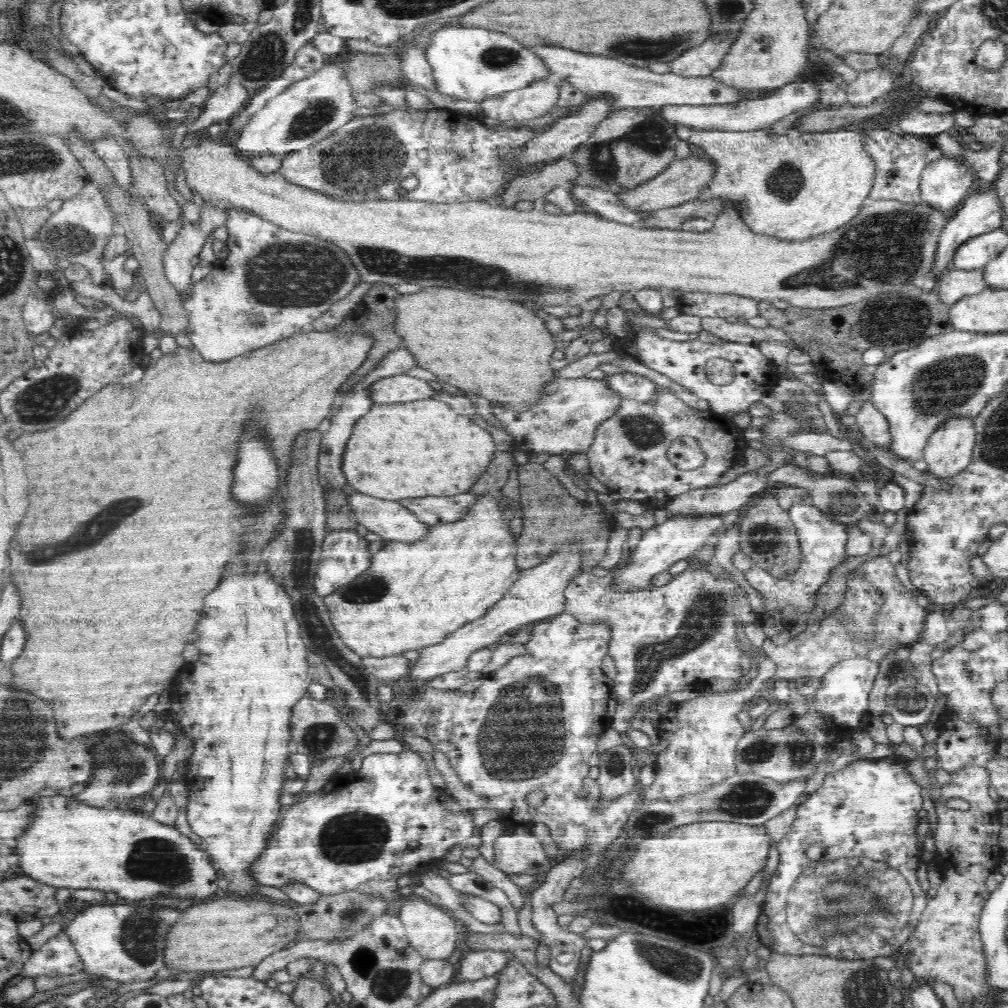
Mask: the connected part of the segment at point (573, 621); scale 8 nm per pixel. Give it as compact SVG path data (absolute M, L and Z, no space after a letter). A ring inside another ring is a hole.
M560 614L552 620L532 624L524 633L526 654L508 660L502 668L485 675L479 688L473 692L462 692L424 687L392 721L399 735L404 730L415 732L416 736L431 742L433 748L447 756L460 781L486 799L486 808L499 811L497 820L505 823L504 832L516 827L530 828L536 822L542 822L549 828L561 853L569 856L588 849L590 856L600 853L608 855L625 836L624 825L629 814L642 804L641 796L646 789L638 781L634 792L616 798L608 808L597 808L601 799L599 784L588 777L588 760L596 752L598 736L612 727L610 724L617 710L600 708L614 704L612 700L594 700L588 694L592 688L610 688L613 683L613 679L602 670L602 661L609 655L612 640L609 626L602 623L582 624L574 617ZM536 790L542 790L546 798L542 804L532 808L530 803L526 803L526 794ZM580 790L588 795L583 798L578 796Z

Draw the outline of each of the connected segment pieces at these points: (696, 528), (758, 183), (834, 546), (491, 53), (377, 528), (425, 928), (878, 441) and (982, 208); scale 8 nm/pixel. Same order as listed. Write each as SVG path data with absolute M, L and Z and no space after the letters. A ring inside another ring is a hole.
M724 513L717 515L694 515L684 517L684 515L674 515L668 517L661 524L656 524L650 530L647 530L641 536L640 541L631 554L631 559L624 560L619 568L614 569L615 590L619 592L628 592L636 588L648 588L652 577L656 574L668 571L678 560L690 560L693 555L710 540L710 536L718 530L722 530L724 524ZM630 559L630 560L629 560Z
M674 125L679 140L700 146L716 162L718 167L707 184L709 198L728 198L745 224L758 235L776 236L778 240L804 242L824 232L834 232L844 227L868 202L876 165L874 159L863 149L866 134L853 127L820 133L802 133L800 138L790 136L772 138L766 130L728 131L721 129L698 130Z
M797 499L787 513L796 527L796 534L800 536L800 544L802 544L800 566L802 568L798 568L796 574L783 580L773 578L764 569L755 565L741 573L741 580L763 596L767 608L771 611L771 616L781 614L782 620L792 615L799 617L805 612L810 612L817 602L818 590L830 578L832 569L849 557L845 556L849 526L842 522L837 523L829 514L816 508L808 500Z
M433 26L425 55L433 70L436 92L460 100L482 103L531 82L551 80L545 64L523 44L502 32L488 32L480 27Z
M361 492L348 496L348 506L358 524L386 541L413 543L432 528L420 522L413 512L400 506L399 502L378 500Z
M418 898L418 900L410 900L410 902L402 904L396 911L405 926L410 944L418 951L420 956L428 960L444 960L448 959L456 950L458 932L462 928L450 912L444 910L440 905L433 905L422 900L422 898Z
M874 401L863 402L861 409L855 415L857 432L869 441L872 441L877 447L889 448L892 442L887 420L884 415L876 408Z
M993 185L984 190L971 192L967 195L962 208L955 214L949 216L949 220L945 223L943 232L941 233L938 250L936 250L936 260L934 260L934 268L929 276L938 278L946 269L951 267L954 253L959 249L959 246L969 239L988 232L993 232L1001 228L1004 222L1004 211L1002 211L1002 201L998 197L998 193L994 191Z

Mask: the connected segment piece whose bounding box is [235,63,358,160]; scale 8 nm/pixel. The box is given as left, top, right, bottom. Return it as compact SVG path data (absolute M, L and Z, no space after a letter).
M325 63L312 76L291 84L285 92L271 98L264 108L256 112L244 126L235 147L248 160L268 154L284 158L292 152L311 147L356 117L358 107L352 94L344 67L340 63Z

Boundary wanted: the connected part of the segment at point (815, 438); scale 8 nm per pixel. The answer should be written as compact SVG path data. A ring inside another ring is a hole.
M800 432L796 436L784 438L780 445L795 449L801 453L811 452L817 456L824 456L830 451L840 451L843 454L851 454L854 440L851 436L845 435L843 438L832 436L829 432Z

